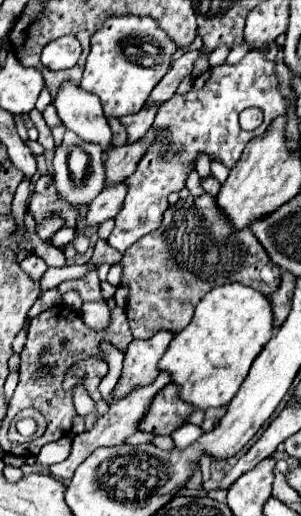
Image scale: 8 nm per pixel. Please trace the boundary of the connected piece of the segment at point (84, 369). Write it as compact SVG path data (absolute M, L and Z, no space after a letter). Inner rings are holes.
M86 359L84 363L76 363L72 371L68 371L64 379L64 389L72 389L74 385L82 381L87 385L89 396L95 401L102 399L99 392L99 384L108 373L108 365L102 359Z

